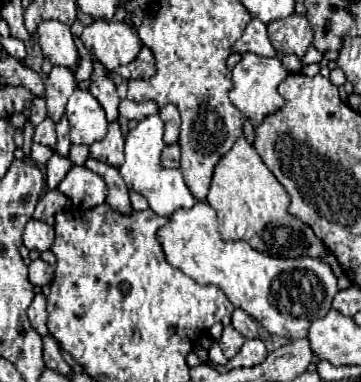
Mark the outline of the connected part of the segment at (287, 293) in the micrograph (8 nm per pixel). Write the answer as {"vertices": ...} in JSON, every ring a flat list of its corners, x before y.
{"vertices":[[198,202,188,210,174,212,158,232,166,260,188,274,198,284,216,284,224,290,234,308,248,312,270,334,286,338,306,338,306,320,318,320,328,314,338,294,336,276,328,264,318,258,276,258,252,248,244,240,224,242,218,232,216,212]]}

